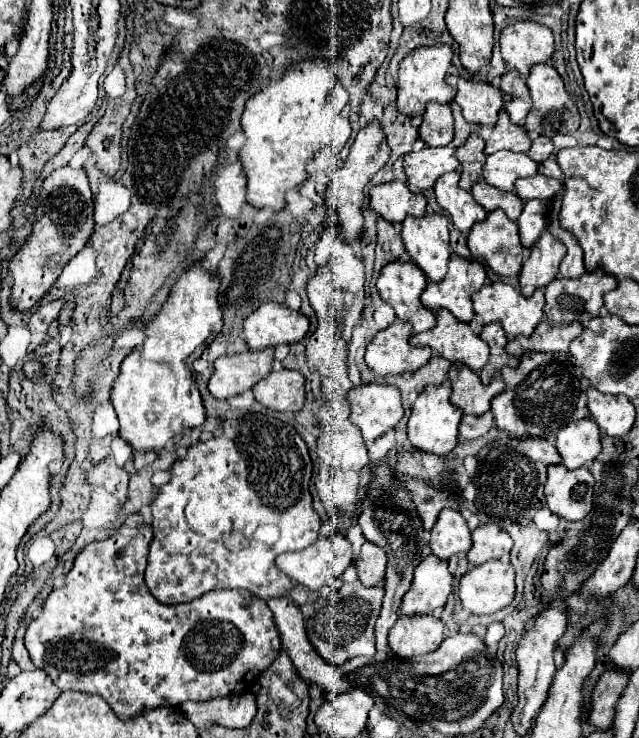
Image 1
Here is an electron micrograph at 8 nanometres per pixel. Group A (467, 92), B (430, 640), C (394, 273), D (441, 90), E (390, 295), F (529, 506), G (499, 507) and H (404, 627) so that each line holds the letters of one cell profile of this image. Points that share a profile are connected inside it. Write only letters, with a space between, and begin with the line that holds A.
A
B H
C E
D
F G

